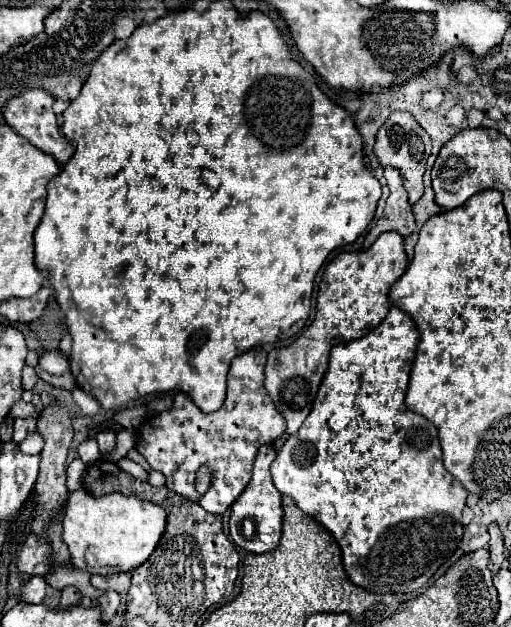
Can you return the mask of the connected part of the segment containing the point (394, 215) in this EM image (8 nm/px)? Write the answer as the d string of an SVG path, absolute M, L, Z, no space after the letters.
M385 167L385 179L387 179L391 195L385 203L383 217L377 221L377 225L367 235L367 243L373 243L373 239L385 231L397 231L399 235L407 237L415 229L415 219L413 219L411 205L407 201L407 191L403 187L399 171L393 167Z

